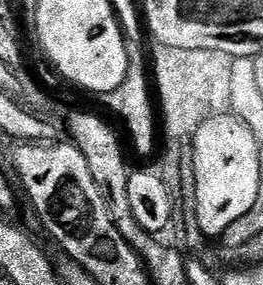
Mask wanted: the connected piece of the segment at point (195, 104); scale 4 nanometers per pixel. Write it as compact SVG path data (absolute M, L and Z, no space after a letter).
M158 45L153 63L153 87L161 108L161 123L167 126L167 148L160 150L157 173L169 189L169 201L175 210L173 219L183 230L183 239L191 253L201 253L209 243L195 216L195 166L191 152L191 140L197 129L215 115L224 114L230 108L230 71L232 58L213 49L173 49Z

